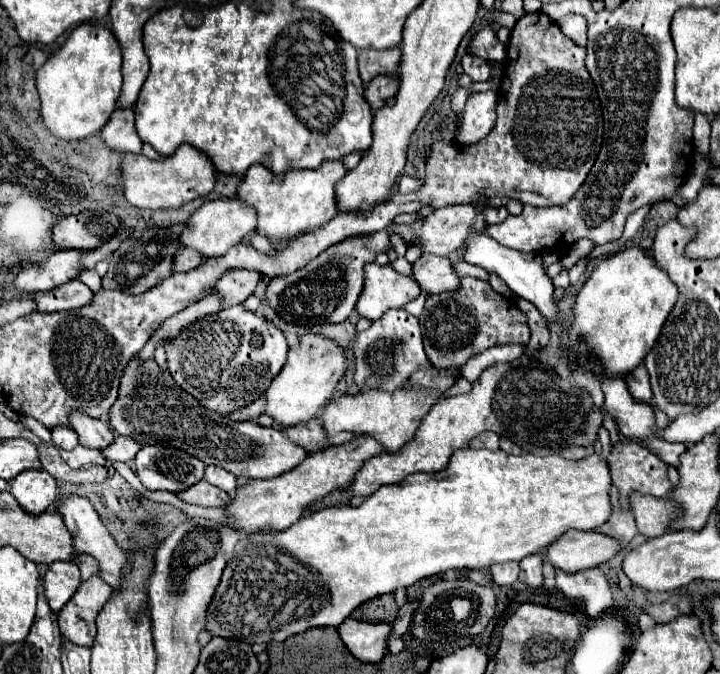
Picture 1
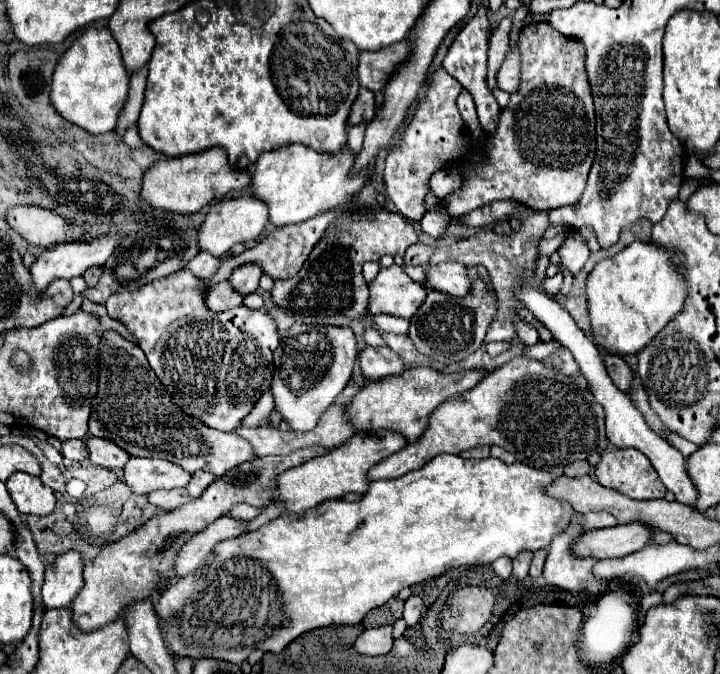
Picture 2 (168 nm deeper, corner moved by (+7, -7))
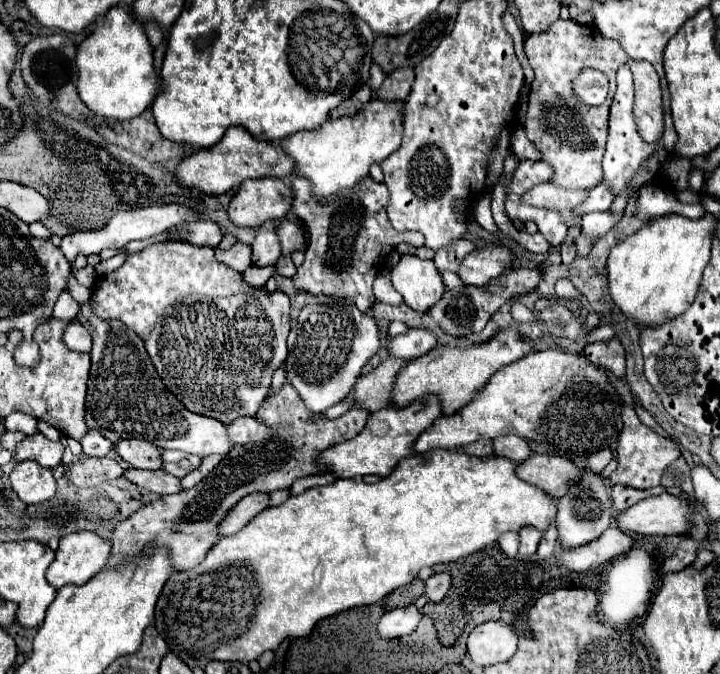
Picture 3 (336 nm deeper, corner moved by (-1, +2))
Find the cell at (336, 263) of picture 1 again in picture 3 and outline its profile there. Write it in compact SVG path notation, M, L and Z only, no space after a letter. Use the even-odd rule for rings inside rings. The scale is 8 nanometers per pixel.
M372 177L324 201L312 199L306 179L294 179L292 189L292 213L300 221L304 221L310 231L306 259L300 267L296 267L296 273L292 277L296 289L302 289L310 295L346 297L348 301L354 301L360 311L368 313L376 303L376 297L372 293L372 281L376 277L380 257L388 255L400 243L422 247L424 235L420 235L418 231L398 233L390 223L386 223L388 189L382 183L376 183Z

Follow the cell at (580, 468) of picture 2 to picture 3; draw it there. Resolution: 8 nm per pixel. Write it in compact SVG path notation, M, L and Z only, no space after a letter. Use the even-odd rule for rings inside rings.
M602 449L600 453L594 453L594 455L590 455L590 457L588 457L588 467L590 467L596 475L600 475L600 473L602 473L602 469L610 463L610 459L612 459L610 449Z

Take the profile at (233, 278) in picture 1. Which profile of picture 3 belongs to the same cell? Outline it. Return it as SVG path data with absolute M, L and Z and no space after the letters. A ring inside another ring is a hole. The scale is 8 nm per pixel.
M262 229L252 243L252 265L268 267L268 265L274 265L278 257L280 257L280 241L276 231Z

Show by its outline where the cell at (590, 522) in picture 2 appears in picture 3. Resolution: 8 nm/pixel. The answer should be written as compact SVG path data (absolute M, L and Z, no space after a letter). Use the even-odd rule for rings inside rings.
M612 485L612 505L616 511L624 511L628 507L632 507L634 503L646 499L646 497L654 497L654 495L662 495L666 489L662 485L652 487L652 489L632 489L626 485Z

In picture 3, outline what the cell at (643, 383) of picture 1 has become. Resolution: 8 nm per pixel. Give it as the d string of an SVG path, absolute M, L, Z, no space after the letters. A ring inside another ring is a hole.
M610 339L610 341L604 341L604 343L586 345L584 353L586 353L586 357L590 359L592 365L596 365L596 367L606 367L606 369L610 369L616 377L624 377L624 375L626 375L624 347L620 345L618 339Z

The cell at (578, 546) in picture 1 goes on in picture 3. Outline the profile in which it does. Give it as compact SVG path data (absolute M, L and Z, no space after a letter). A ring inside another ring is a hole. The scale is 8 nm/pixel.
M662 493L660 497L648 497L636 503L632 509L626 509L618 515L616 527L630 535L640 537L666 537L666 535L684 535L692 523L690 503L686 499L674 497L670 493Z

